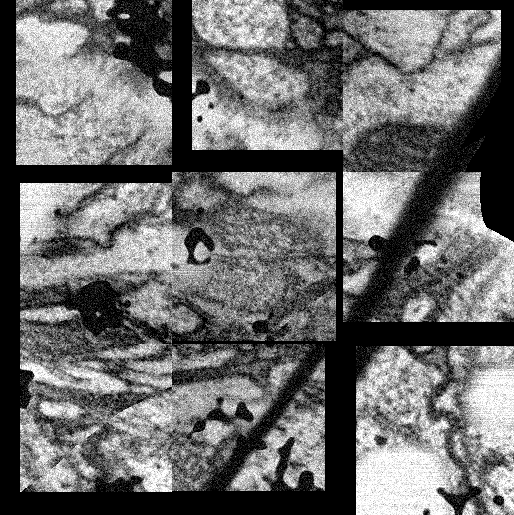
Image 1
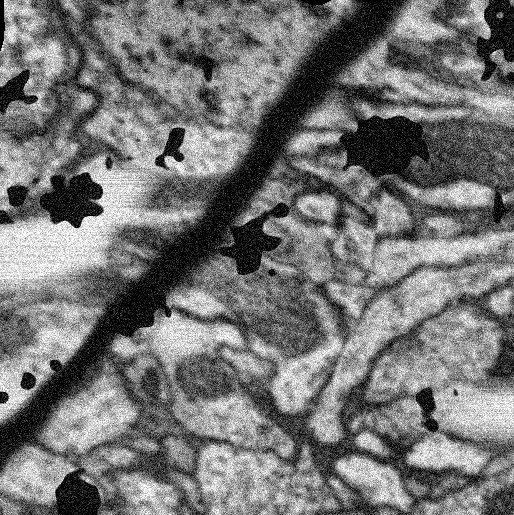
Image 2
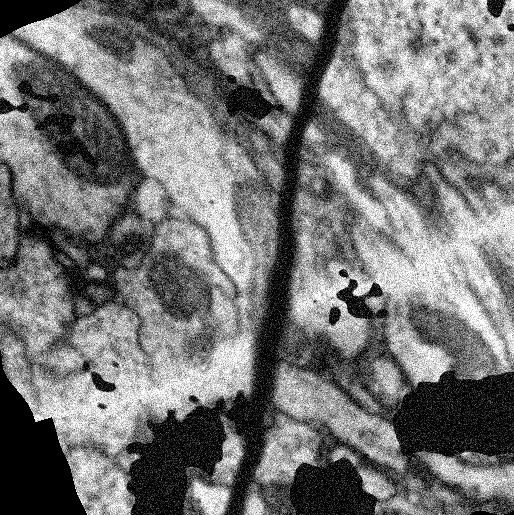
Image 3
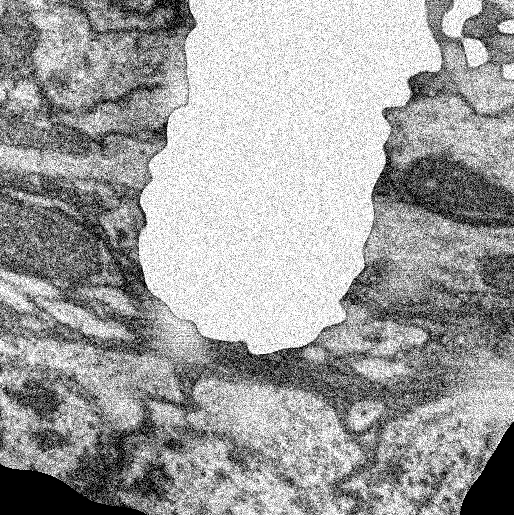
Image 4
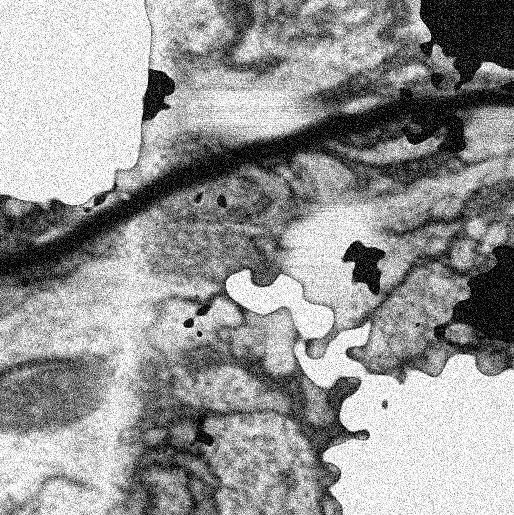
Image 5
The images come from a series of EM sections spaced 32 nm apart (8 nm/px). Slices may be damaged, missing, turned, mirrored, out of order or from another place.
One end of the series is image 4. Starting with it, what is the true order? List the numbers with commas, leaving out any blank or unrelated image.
4, 1, 5, 2, 3

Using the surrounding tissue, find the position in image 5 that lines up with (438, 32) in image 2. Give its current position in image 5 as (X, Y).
(380, 51)

